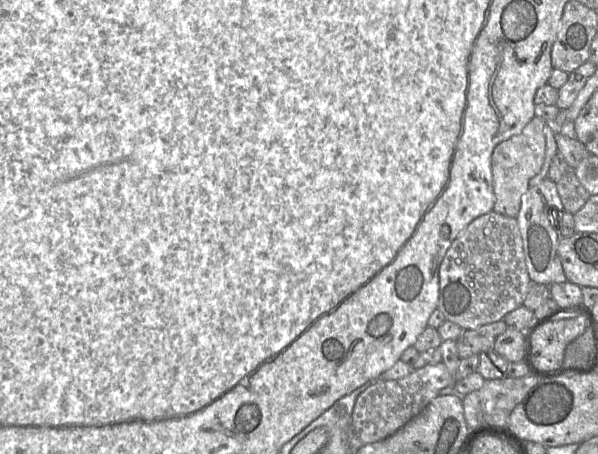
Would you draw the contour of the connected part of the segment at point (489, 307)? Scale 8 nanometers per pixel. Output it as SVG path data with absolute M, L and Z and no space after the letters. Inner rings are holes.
M493 210L471 222L447 250L439 268L438 309L463 330L476 329L522 306L531 283L517 218Z

